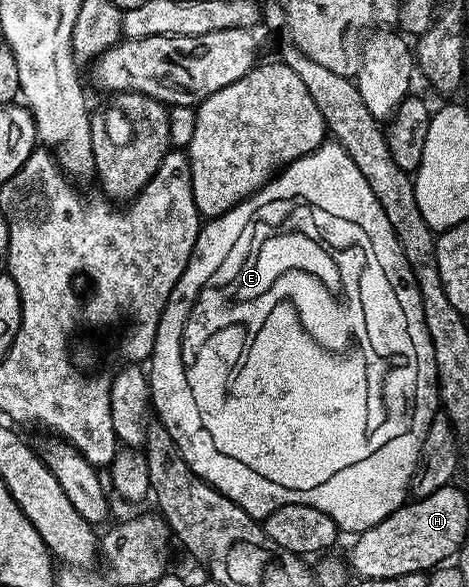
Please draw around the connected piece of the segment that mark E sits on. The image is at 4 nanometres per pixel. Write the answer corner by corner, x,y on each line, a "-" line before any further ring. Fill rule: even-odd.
327,140
312,153
297,158
292,165
275,174
261,190
233,206
222,217
209,219
199,229
192,256
176,288
172,288
170,299
162,313
156,340
159,344
182,342
182,355
177,358
174,354
162,355
158,352
149,359
151,391
156,392
157,397
159,394
160,400
168,409
190,414
192,421
202,421
202,426
206,429
192,431
190,438
175,433
174,443
195,476
228,496
228,500
248,512
248,516
264,520
273,510
284,504
308,504
312,508
320,508
320,512
328,512
328,516
332,516
343,535
357,536
380,524
380,520
396,512
407,501
424,436
440,406
436,360
432,352
432,340
424,324
420,288
416,284
416,276
412,276
408,260
404,260
400,240
396,240
396,232
392,224
388,224
388,216
384,216
380,200
376,200
376,192
368,188
368,180
364,180
360,168
352,164
352,156
348,156
348,152
344,152
344,148
337,142
-
322,338
334,342
334,350
339,354
339,390
334,386
326,386
326,370
322,367
326,342
-
167,380
173,380
172,384
178,390
172,396
168,396
168,385
164,384

